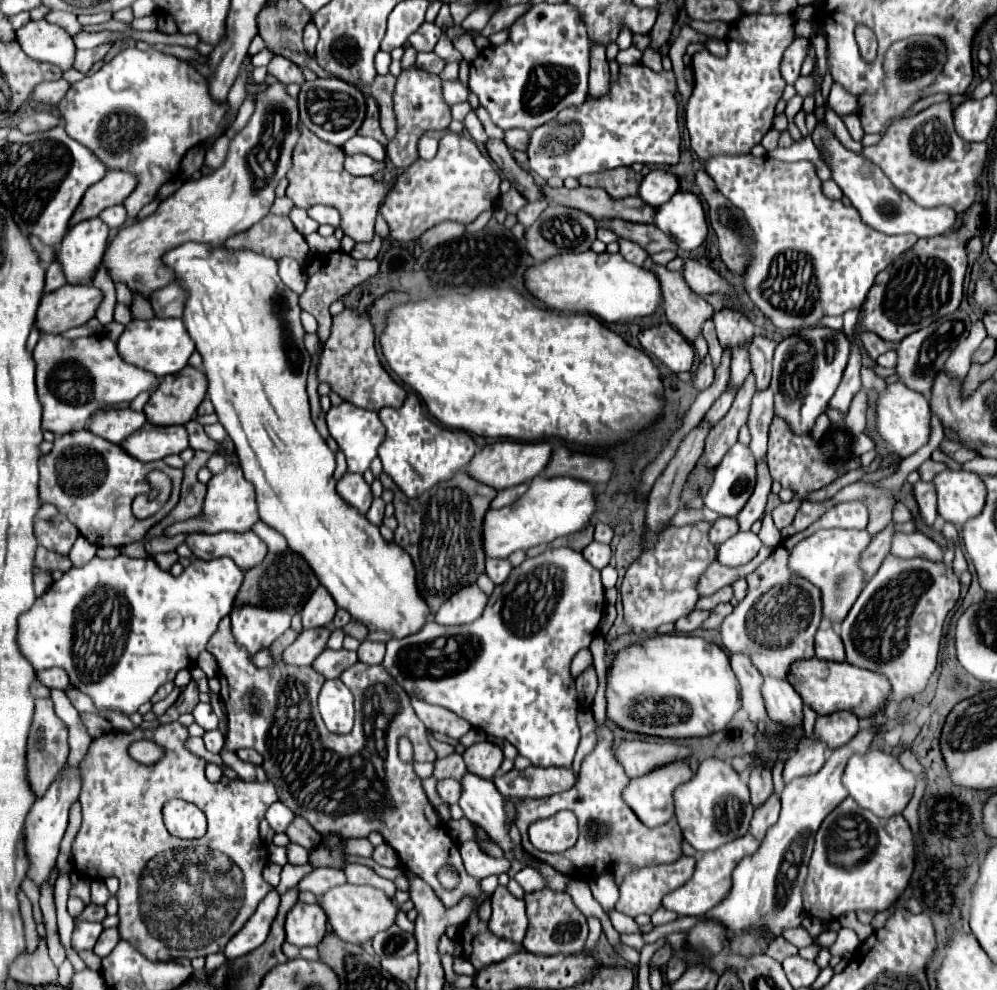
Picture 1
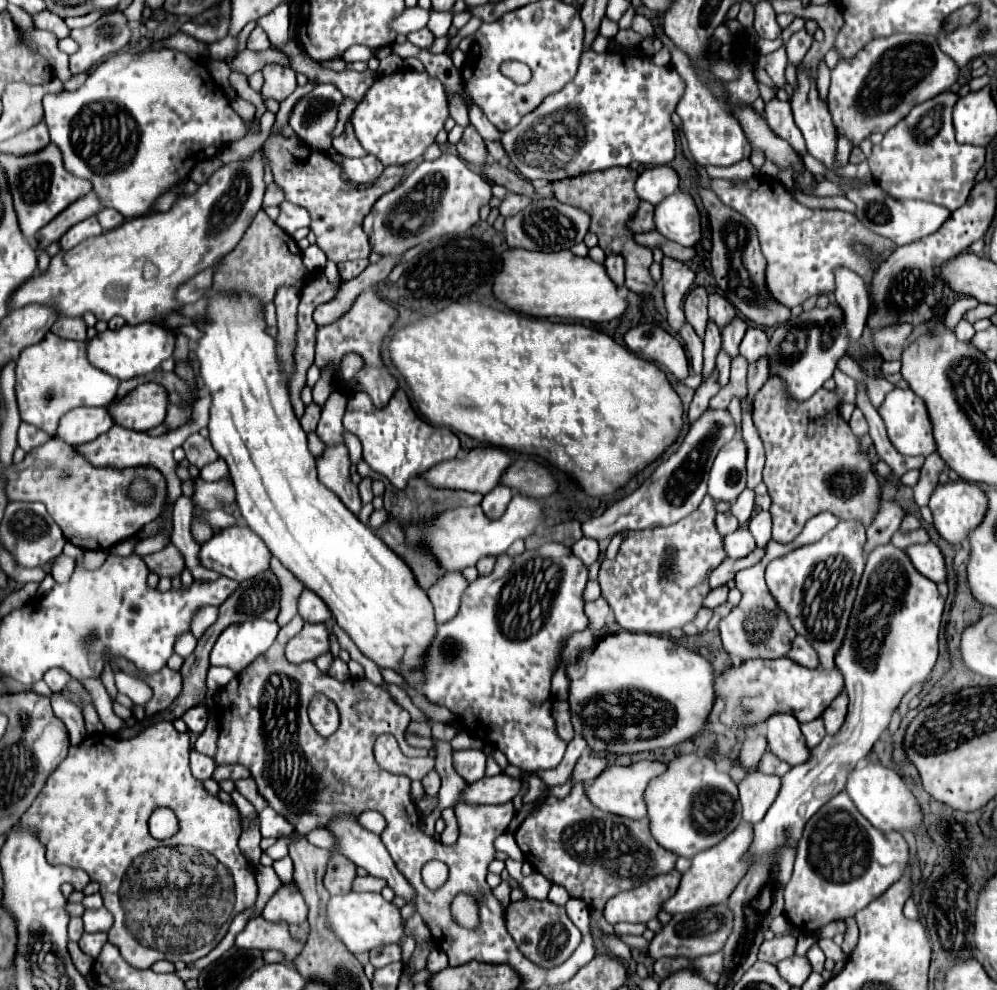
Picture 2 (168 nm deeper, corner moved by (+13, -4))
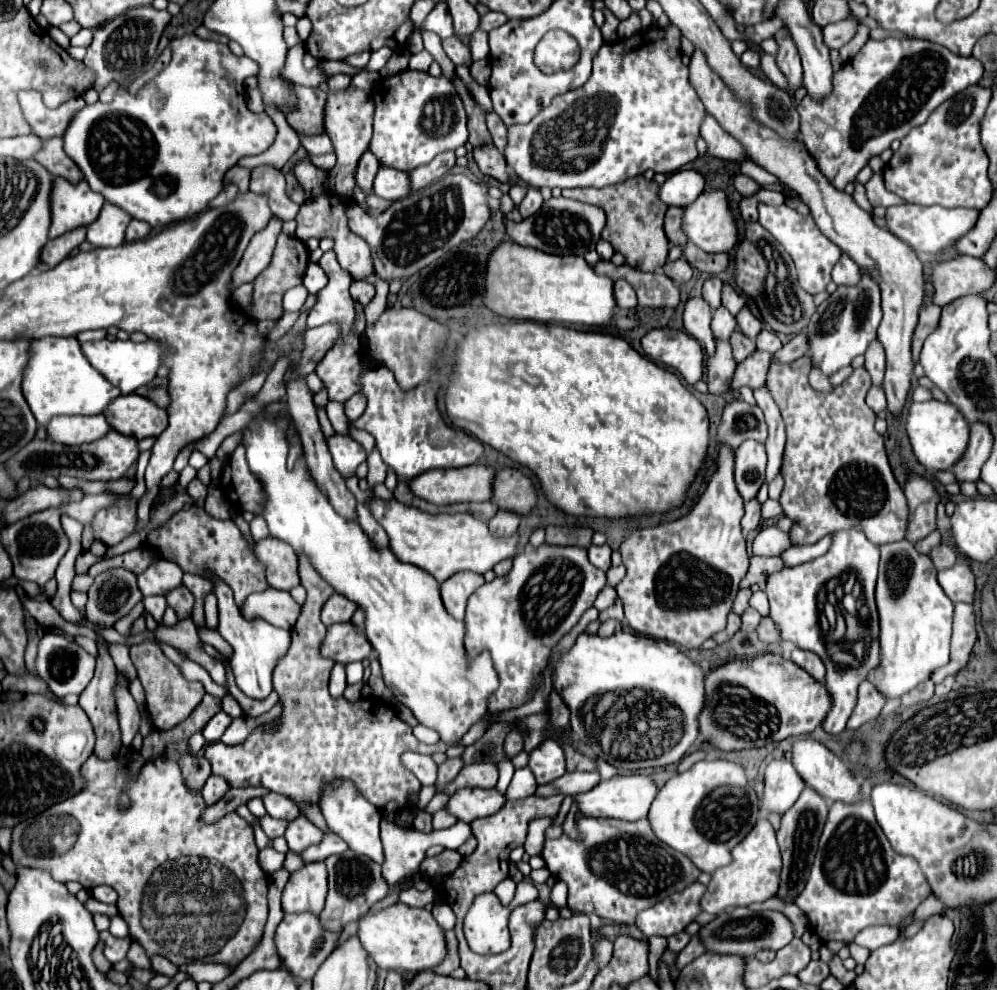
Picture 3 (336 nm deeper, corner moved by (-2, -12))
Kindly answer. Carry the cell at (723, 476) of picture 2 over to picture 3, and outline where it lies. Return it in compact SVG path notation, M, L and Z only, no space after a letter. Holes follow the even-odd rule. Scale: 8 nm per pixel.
M754 440L742 442L742 446L736 450L734 480L736 490L740 492L744 502L756 498L760 486L764 484L764 468L766 468L764 446Z

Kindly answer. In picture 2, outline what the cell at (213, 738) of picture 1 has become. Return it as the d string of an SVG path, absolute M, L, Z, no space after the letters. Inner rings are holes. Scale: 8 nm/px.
M195 750L191 752L191 772L193 772L193 776L195 776L197 780L207 780L207 778L211 778L213 770L215 770L213 758L209 758L209 756L205 756L205 754L197 754Z

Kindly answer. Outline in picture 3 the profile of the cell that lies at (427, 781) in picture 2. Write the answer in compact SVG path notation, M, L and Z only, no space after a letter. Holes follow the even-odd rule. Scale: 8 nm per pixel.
M448 758L444 764L438 766L438 780L436 780L436 786L446 786L448 782L452 782L458 772L462 770L462 758Z

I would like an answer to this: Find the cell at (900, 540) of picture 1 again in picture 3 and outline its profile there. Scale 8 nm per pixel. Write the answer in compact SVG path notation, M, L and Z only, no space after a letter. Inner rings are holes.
M958 560L950 568L938 570L938 582L952 602L972 604L972 600L974 600L974 574L964 560Z

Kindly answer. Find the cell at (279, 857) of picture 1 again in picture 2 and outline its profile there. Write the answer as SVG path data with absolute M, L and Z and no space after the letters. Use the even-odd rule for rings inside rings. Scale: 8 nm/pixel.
M291 836L287 838L279 838L271 848L267 848L265 852L273 858L273 860L279 860L279 858L285 858L289 854L289 842L291 842Z

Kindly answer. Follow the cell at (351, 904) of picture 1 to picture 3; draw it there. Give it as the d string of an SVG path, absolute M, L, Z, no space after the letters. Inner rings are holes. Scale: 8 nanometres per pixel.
M400 902L382 908L378 912L366 912L358 920L358 938L364 948L368 948L368 954L372 954L372 960L378 968L384 970L410 970L420 972L422 968L434 968L446 954L444 944L444 932L436 924L432 912L424 908L410 908Z

